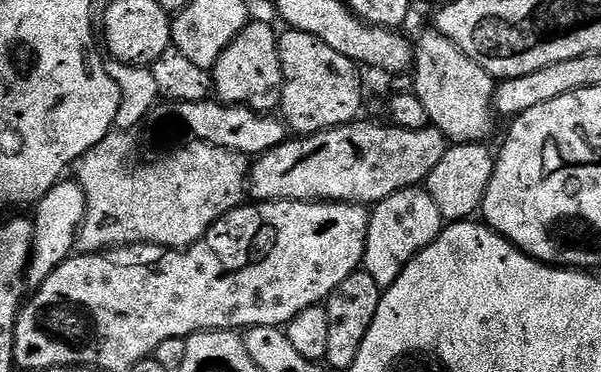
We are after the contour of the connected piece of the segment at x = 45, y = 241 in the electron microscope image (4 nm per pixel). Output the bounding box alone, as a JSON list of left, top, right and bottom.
[26,179,87,287]

